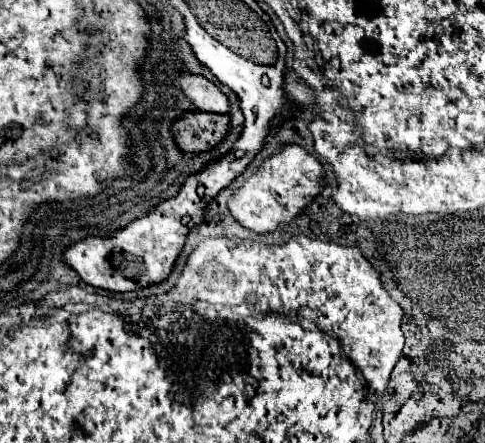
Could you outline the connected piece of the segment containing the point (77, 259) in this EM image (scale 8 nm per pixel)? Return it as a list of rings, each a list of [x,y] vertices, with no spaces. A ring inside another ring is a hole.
[[[230,153],[220,163],[208,165],[202,173],[188,177],[186,185],[174,199],[160,203],[152,213],[132,221],[126,229],[116,231],[108,239],[88,237],[86,241],[72,245],[64,255],[66,263],[80,275],[84,283],[112,293],[136,291],[132,289],[132,283],[136,283],[136,287],[148,287],[166,281],[186,243],[188,233],[202,223],[202,215],[206,213],[208,203],[212,203],[222,189],[226,189],[238,175],[242,175],[252,159],[254,153],[246,153],[244,157]],[[200,187],[204,189],[204,197],[198,195]]]

